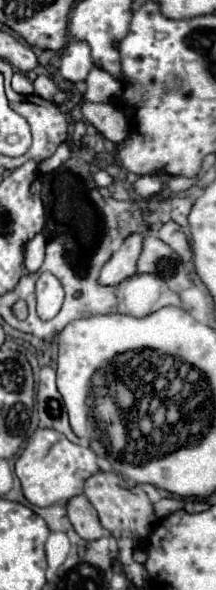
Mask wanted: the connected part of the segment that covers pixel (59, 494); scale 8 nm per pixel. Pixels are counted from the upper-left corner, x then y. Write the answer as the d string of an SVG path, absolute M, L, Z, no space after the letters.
M36 429L28 439L26 449L16 459L16 475L22 483L24 497L36 507L48 507L54 503L66 503L84 489L84 481L98 471L96 453L90 447L68 441L54 429Z

